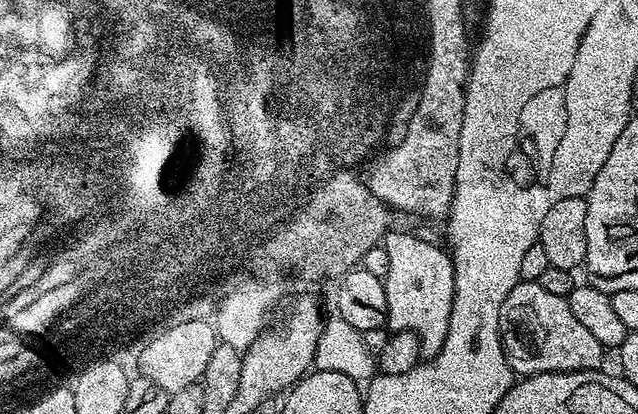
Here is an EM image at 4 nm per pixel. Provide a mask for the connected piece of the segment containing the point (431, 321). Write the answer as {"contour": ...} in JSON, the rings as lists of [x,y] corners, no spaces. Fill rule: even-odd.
{"contour":[[[389,230],[384,235],[382,246],[390,257],[390,270],[384,278],[386,289],[386,309],[388,310],[388,327],[392,331],[409,331],[418,337],[420,354],[425,360],[435,359],[446,341],[450,329],[450,311],[454,305],[454,265],[451,254],[443,246],[431,243],[428,239],[419,239],[408,231]]]}

